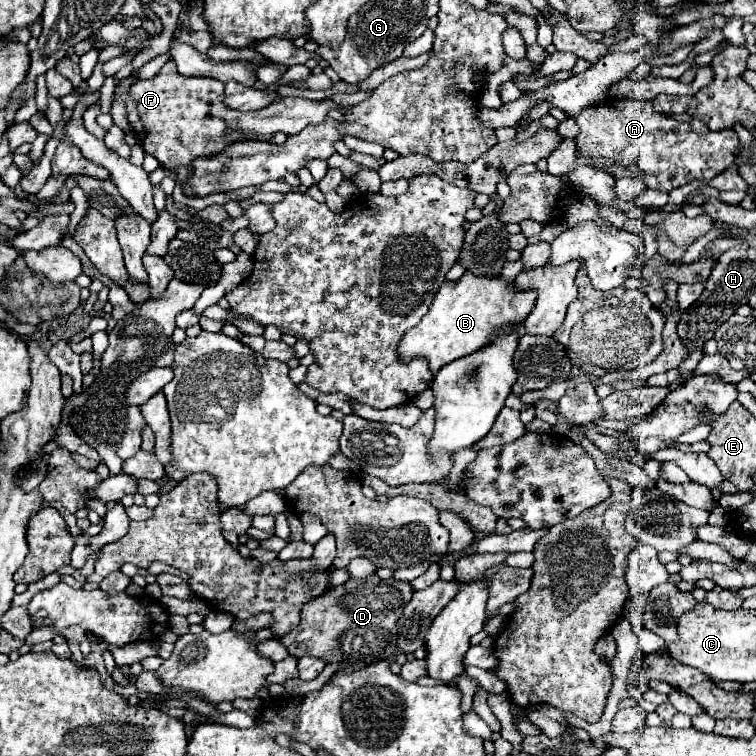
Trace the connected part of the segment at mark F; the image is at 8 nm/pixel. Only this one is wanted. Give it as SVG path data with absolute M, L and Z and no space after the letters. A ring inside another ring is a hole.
M167 62L159 70L157 76L153 76L151 80L137 80L137 84L133 84L133 88L129 90L129 98L127 98L129 124L131 124L131 130L137 134L137 140L143 146L143 150L147 154L155 156L165 170L175 170L175 168L189 168L191 170L191 162L197 156L201 156L201 158L217 156L229 144L245 140L247 134L253 134L257 140L271 140L277 132L297 134L307 124L321 122L331 108L339 108L339 106L335 106L333 102L327 102L327 100L313 102L313 100L303 100L303 98L277 98L273 104L269 104L263 110L237 112L237 110L227 108L223 104L223 98L225 98L223 82L217 82L213 78L187 78L187 76L181 76L177 72L177 66L173 62Z

